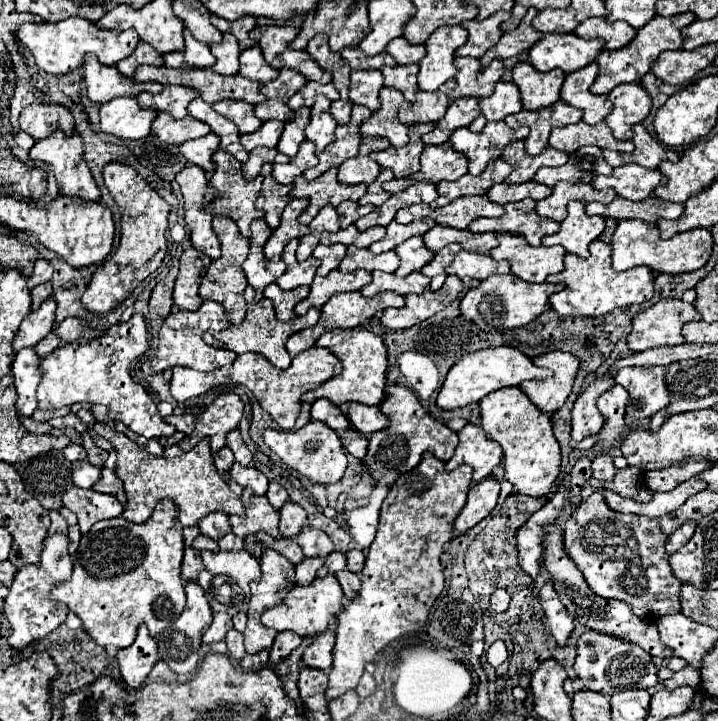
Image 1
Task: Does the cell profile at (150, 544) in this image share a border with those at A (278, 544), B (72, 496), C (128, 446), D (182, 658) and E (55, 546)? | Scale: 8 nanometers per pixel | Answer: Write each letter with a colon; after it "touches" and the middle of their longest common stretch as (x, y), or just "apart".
A: apart
B: touches (100, 521)
C: touches (153, 512)
D: touches (183, 608)
E: touches (60, 582)

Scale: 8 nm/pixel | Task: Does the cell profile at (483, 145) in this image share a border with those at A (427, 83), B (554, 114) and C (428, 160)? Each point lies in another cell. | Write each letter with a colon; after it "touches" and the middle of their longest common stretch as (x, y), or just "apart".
A: apart
B: touches (518, 127)
C: touches (460, 153)

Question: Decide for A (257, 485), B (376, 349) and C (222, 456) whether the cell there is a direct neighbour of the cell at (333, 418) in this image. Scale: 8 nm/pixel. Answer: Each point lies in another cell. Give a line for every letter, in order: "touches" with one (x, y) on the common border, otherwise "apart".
A: apart
B: touches (326, 399)
C: apart

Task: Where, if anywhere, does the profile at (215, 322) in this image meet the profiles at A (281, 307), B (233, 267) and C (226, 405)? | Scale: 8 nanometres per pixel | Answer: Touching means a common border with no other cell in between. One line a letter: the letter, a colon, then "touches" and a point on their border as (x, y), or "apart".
A: apart
B: touches (221, 305)
C: apart

